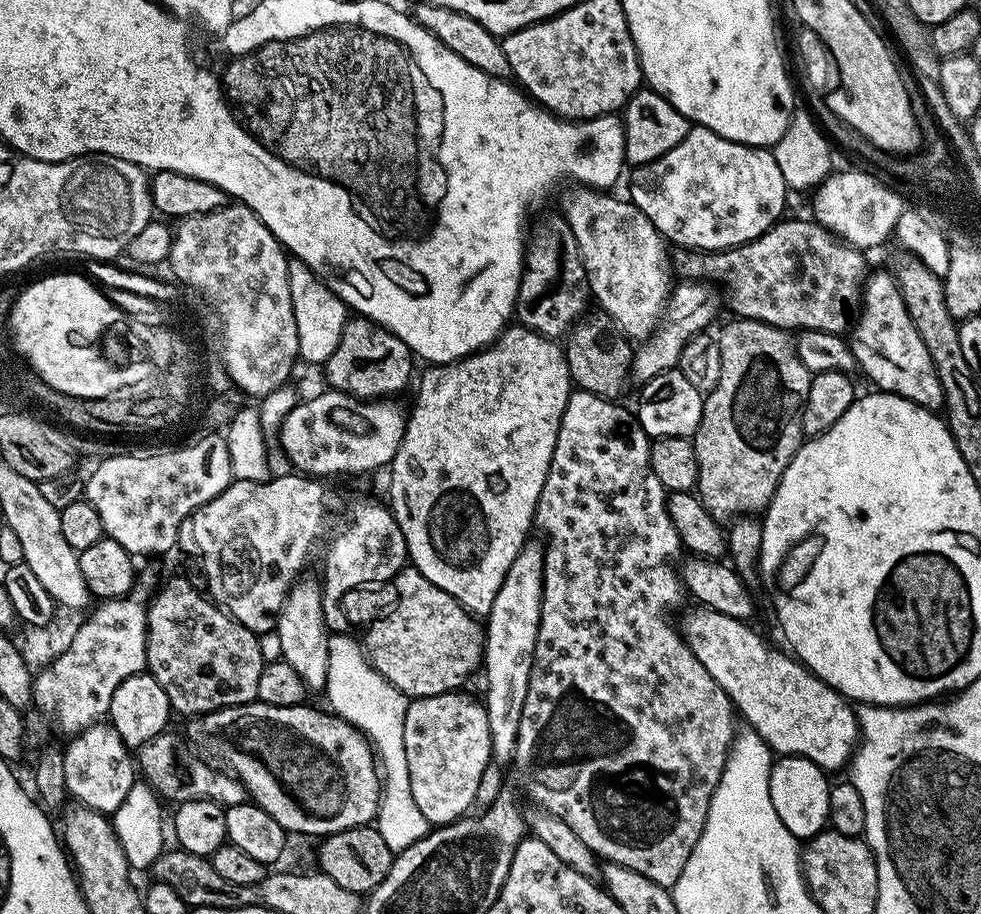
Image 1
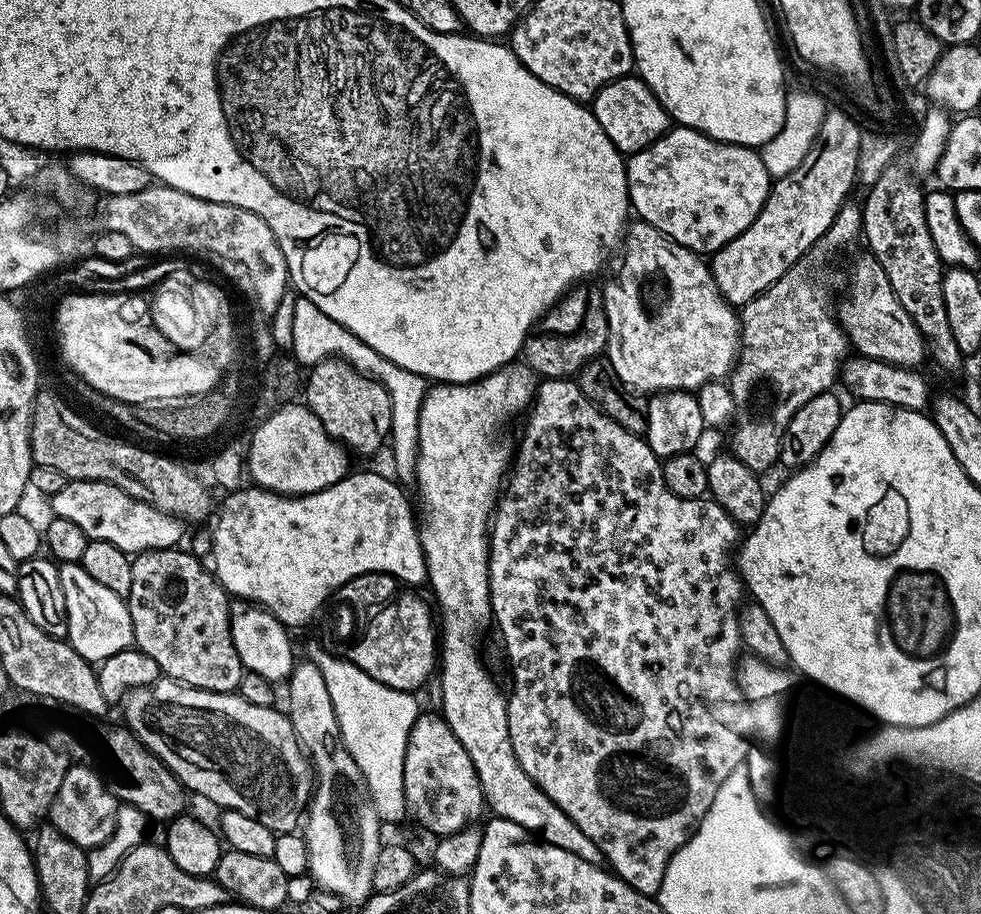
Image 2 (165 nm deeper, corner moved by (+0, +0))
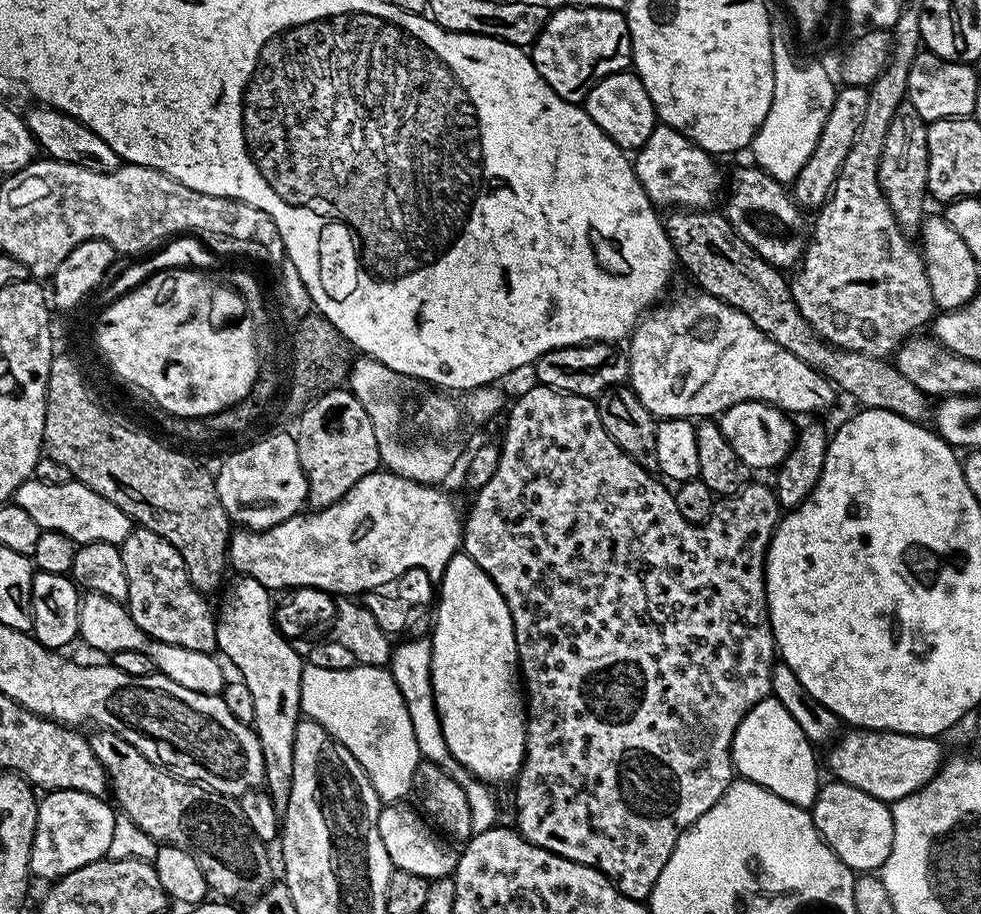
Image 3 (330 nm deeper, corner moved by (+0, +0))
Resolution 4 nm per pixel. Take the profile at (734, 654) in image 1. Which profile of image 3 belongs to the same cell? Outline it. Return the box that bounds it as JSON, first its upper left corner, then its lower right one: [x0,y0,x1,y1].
[827,728,946,802]

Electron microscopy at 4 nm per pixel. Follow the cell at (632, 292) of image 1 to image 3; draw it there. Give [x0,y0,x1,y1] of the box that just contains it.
[628,292,838,420]

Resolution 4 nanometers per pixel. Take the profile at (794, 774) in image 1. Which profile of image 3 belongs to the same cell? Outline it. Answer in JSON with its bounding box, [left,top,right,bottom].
[732,698,822,810]

